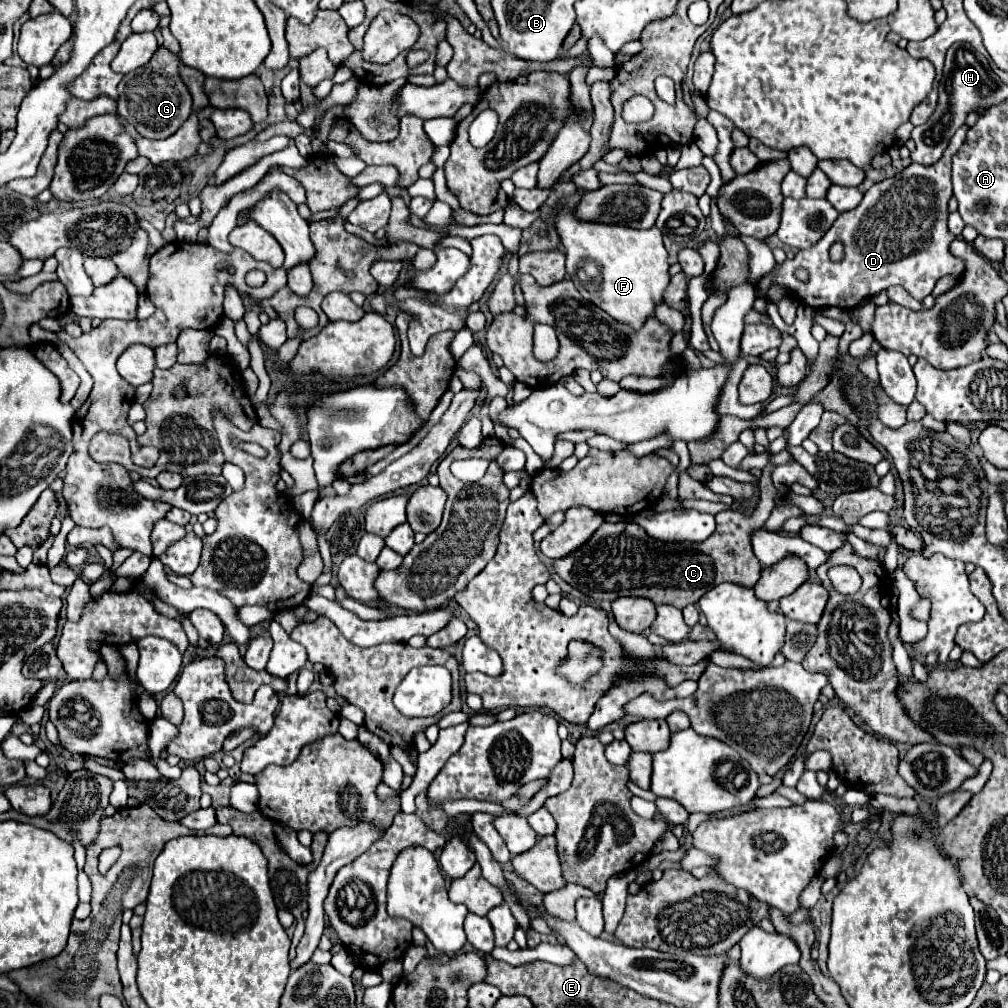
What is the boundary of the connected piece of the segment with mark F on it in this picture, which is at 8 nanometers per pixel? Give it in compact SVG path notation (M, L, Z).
M561 209L555 215L555 227L557 227L559 239L565 247L567 275L571 277L571 281L575 283L575 287L583 295L583 299L601 307L613 319L627 323L633 329L641 329L645 319L649 315L653 315L655 307L659 303L663 303L663 291L669 285L669 273L667 273L669 263L667 263L667 251L665 251L661 231L657 227L639 231L639 229L631 229L631 227L581 221L575 217L575 213L571 209Z

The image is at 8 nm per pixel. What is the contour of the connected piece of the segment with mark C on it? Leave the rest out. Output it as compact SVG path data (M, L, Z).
M769 463L762 470L759 489L763 489L763 499L759 499L755 511L745 517L739 511L721 511L717 513L715 533L701 543L663 543L651 539L643 527L637 523L605 523L595 531L595 535L569 557L555 561L555 571L571 587L583 591L595 601L607 599L615 601L623 595L649 597L655 605L667 603L679 609L689 603L697 603L711 587L731 581L743 587L755 587L761 577L761 563L755 559L751 549L751 533L765 525L775 507L775 493L771 472L773 464Z

